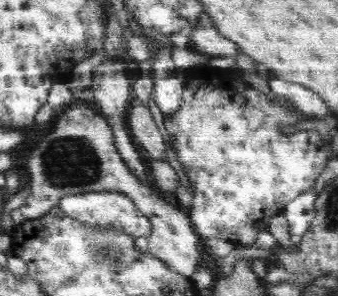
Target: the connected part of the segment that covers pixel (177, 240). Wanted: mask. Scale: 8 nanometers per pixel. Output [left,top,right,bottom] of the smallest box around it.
[19,104,217,277]

